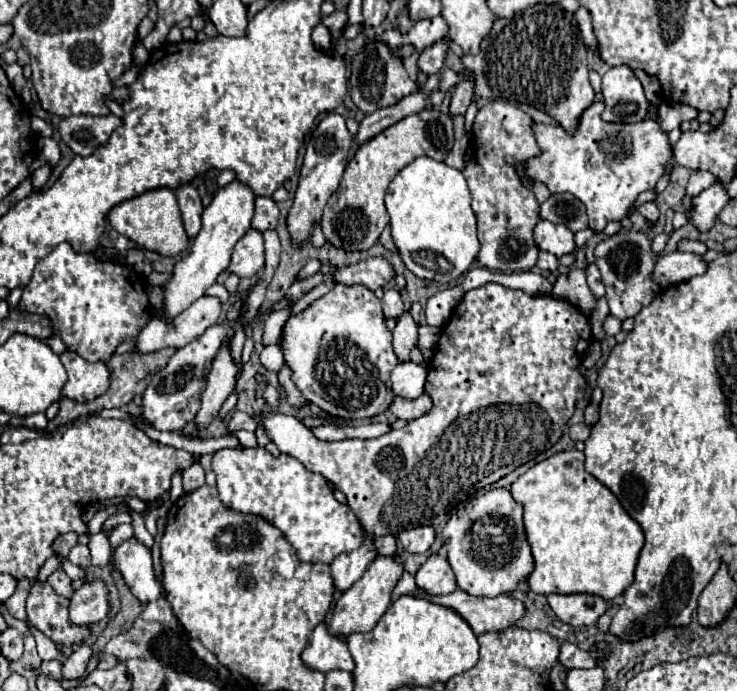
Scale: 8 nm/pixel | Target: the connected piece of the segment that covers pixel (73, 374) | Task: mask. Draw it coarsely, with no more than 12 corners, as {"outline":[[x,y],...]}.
{"outline":[[69,350],[63,396],[89,402],[109,390],[105,362],[85,362]]}

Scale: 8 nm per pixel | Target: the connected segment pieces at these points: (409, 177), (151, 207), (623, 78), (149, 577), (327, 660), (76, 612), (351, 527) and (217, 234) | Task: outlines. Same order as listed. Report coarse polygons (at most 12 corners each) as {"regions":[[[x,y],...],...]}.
{"regions":[[[421,156],[385,206],[405,266],[455,282],[479,254],[463,174]],[[171,188],[113,206],[107,218],[145,250],[189,246]],[[629,66],[603,76],[605,122],[645,120],[649,102]],[[135,536],[115,548],[115,568],[143,604],[163,596],[151,552]],[[327,622],[309,636],[303,662],[321,672],[353,670],[343,636]],[[105,580],[83,582],[71,596],[71,624],[107,618]],[[265,448],[219,450],[217,490],[301,562],[363,542],[321,474]],[[235,180],[203,210],[191,250],[163,286],[173,322],[227,270],[251,228],[253,192]]]}

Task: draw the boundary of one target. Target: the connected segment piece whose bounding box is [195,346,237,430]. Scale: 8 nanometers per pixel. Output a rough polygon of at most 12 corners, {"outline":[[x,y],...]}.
{"outline":[[223,346],[207,376],[197,430],[207,428],[235,390],[237,366]]}

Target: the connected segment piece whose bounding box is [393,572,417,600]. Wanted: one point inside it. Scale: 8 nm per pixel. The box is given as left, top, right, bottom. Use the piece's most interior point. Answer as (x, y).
(406, 585)

